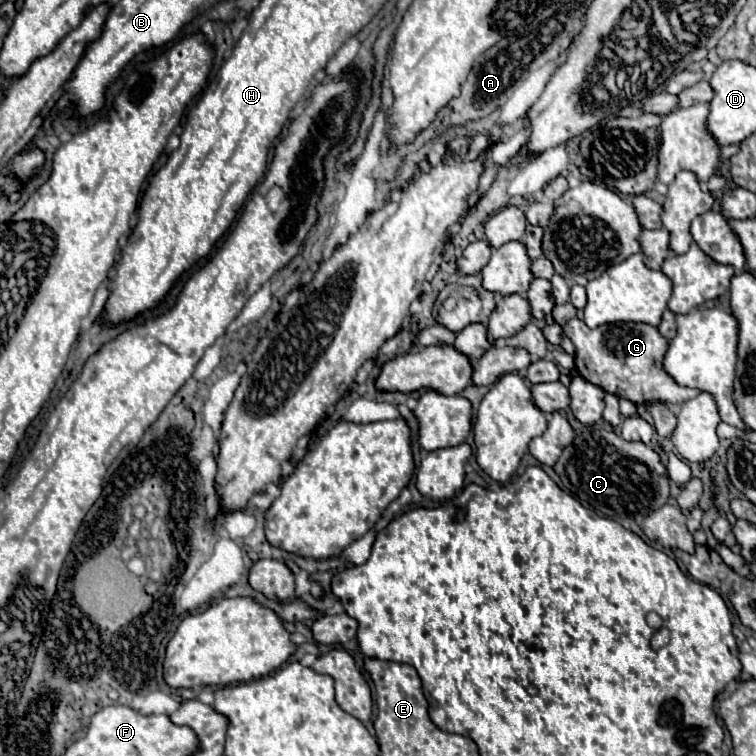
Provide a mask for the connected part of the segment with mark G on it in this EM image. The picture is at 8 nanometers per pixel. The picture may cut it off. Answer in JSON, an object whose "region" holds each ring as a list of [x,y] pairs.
{"region":[[[572,318],[564,324],[564,334],[576,346],[576,366],[582,376],[618,398],[628,398],[634,404],[684,404],[686,400],[700,394],[696,388],[678,386],[678,382],[674,382],[674,378],[662,370],[662,358],[668,350],[668,340],[658,334],[656,326],[644,322],[614,322],[590,330],[580,318]]]}

